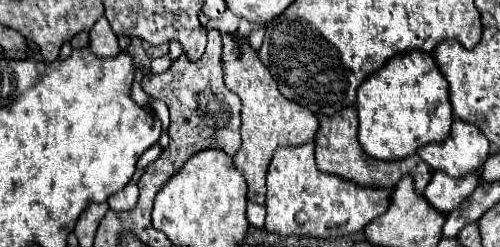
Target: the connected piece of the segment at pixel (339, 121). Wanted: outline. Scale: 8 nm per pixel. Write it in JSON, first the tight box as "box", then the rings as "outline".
{"box":[315,107,433,193],"outline":[[[347,107],[339,113],[335,113],[333,117],[319,117],[321,125],[319,131],[315,135],[315,157],[317,157],[317,167],[323,173],[329,175],[337,175],[345,181],[351,181],[359,187],[379,187],[379,189],[393,189],[401,177],[409,175],[415,181],[415,191],[423,193],[425,187],[429,185],[431,177],[433,177],[433,169],[427,167],[427,163],[423,163],[423,159],[419,159],[419,155],[411,155],[407,159],[401,159],[397,163],[383,163],[377,159],[371,159],[359,145],[357,141],[357,109],[355,107]]]}

